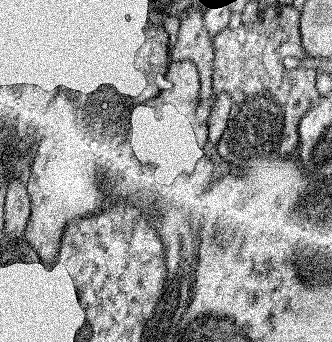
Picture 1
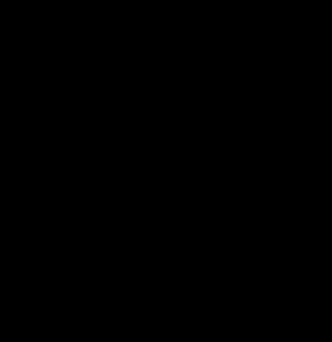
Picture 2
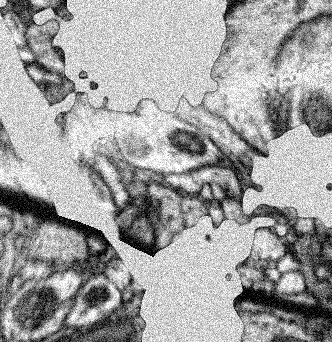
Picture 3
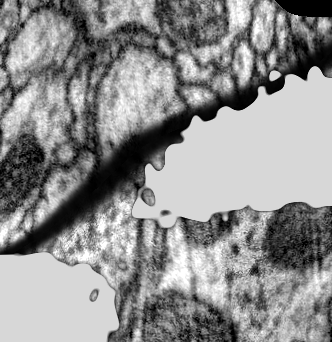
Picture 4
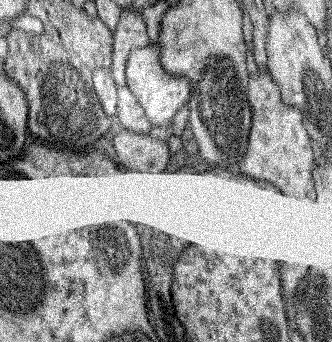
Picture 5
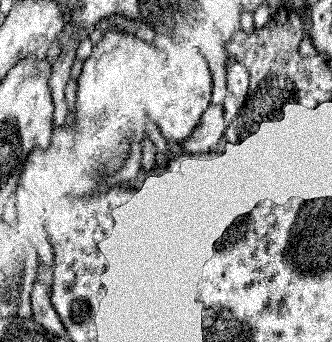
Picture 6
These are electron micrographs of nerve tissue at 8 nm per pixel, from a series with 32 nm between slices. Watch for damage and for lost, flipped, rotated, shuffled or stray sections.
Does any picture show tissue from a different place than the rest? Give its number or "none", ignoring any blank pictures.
3

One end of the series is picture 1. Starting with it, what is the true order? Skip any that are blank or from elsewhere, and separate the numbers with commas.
1, 5, 6, 4

